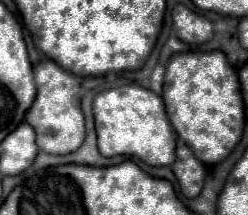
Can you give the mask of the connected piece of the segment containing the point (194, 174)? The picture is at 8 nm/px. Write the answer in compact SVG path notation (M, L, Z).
M177 146L177 160L173 164L173 172L179 182L179 190L187 198L199 196L205 180L205 166L193 156L193 152L185 146Z

